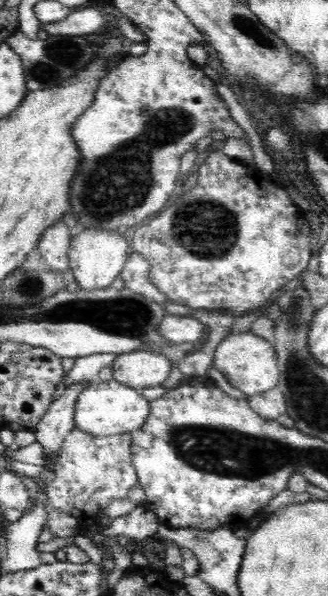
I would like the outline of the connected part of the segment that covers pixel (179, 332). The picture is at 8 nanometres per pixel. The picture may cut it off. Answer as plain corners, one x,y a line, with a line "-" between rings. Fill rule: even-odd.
166,314
161,324
161,334
173,344
198,343
205,325
194,317

